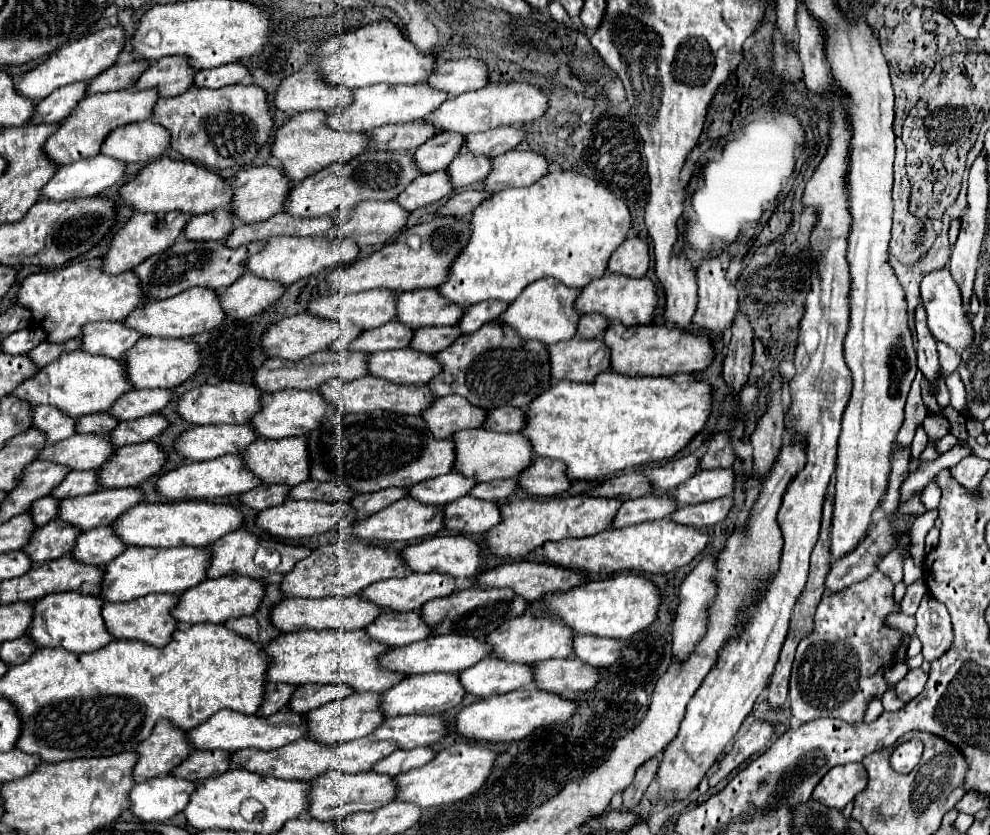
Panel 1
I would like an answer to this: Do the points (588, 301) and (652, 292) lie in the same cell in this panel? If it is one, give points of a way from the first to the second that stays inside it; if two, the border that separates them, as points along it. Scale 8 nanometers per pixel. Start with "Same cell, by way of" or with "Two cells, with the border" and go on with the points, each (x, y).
Same cell, by way of (618, 301)

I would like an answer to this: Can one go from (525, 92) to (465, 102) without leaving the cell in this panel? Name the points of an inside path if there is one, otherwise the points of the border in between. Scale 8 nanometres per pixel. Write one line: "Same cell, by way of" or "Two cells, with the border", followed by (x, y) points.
Same cell, by way of (523, 90)

